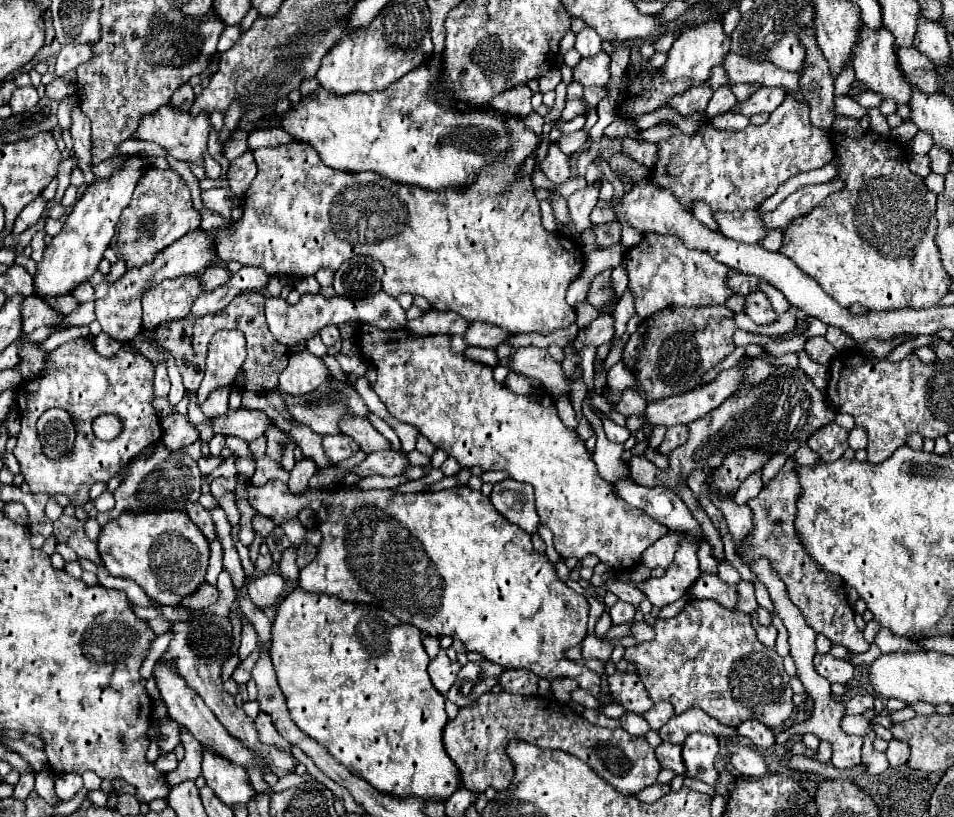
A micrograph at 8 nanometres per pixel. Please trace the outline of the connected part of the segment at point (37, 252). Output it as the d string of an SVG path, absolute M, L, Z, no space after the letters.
M39 231L39 233L33 235L31 249L33 249L31 257L33 257L35 261L41 261L41 259L43 259L43 251L45 251L45 231Z

